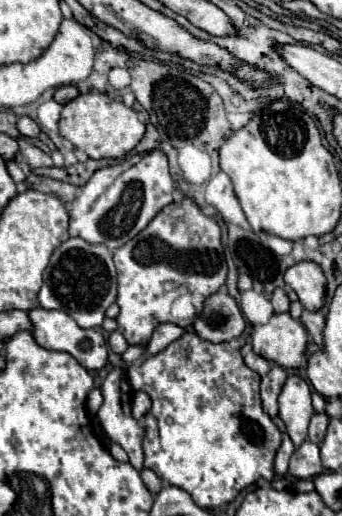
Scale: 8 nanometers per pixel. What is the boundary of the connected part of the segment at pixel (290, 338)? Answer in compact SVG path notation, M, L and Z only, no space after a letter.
M273 314L267 324L255 326L251 340L255 354L283 368L299 368L307 350L307 330L289 314Z

